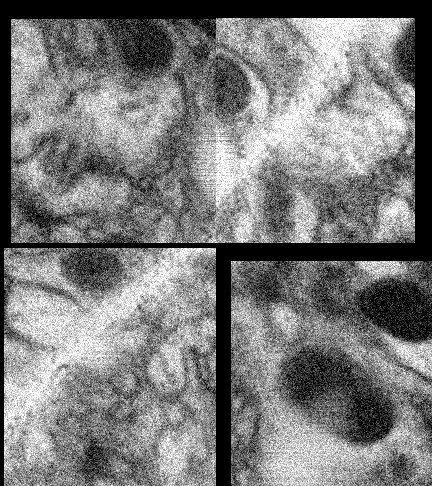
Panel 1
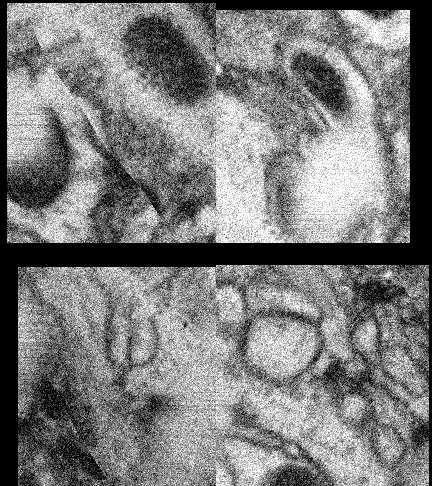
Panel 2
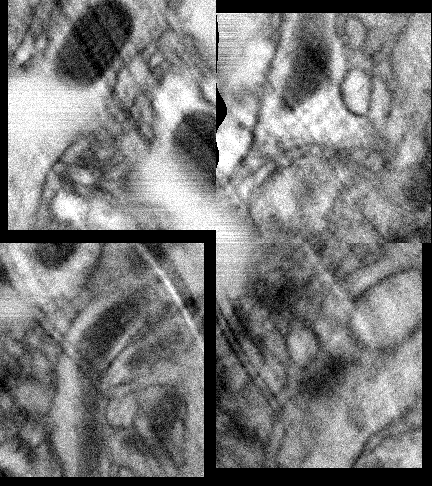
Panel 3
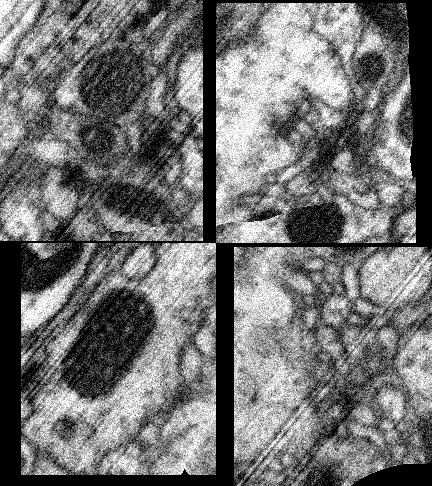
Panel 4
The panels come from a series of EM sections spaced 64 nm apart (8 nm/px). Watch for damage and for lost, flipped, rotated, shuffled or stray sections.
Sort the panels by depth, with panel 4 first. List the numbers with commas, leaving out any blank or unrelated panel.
4, 1, 3, 2

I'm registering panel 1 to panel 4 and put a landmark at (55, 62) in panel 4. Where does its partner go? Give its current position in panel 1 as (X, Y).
(270, 63)

